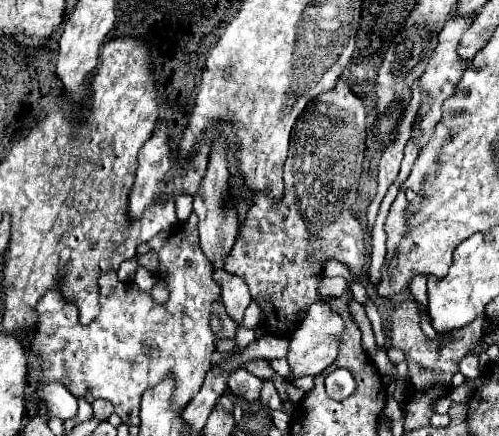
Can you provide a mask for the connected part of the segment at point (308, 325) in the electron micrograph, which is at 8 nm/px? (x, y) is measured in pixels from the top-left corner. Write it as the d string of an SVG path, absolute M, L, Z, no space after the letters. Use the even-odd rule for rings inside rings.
M317 301L309 307L307 317L299 323L299 327L291 335L291 345L289 345L289 355L287 361L291 365L293 375L289 379L297 379L303 375L319 375L323 373L333 361L339 351L341 335L345 331L345 319L333 309L329 301Z

